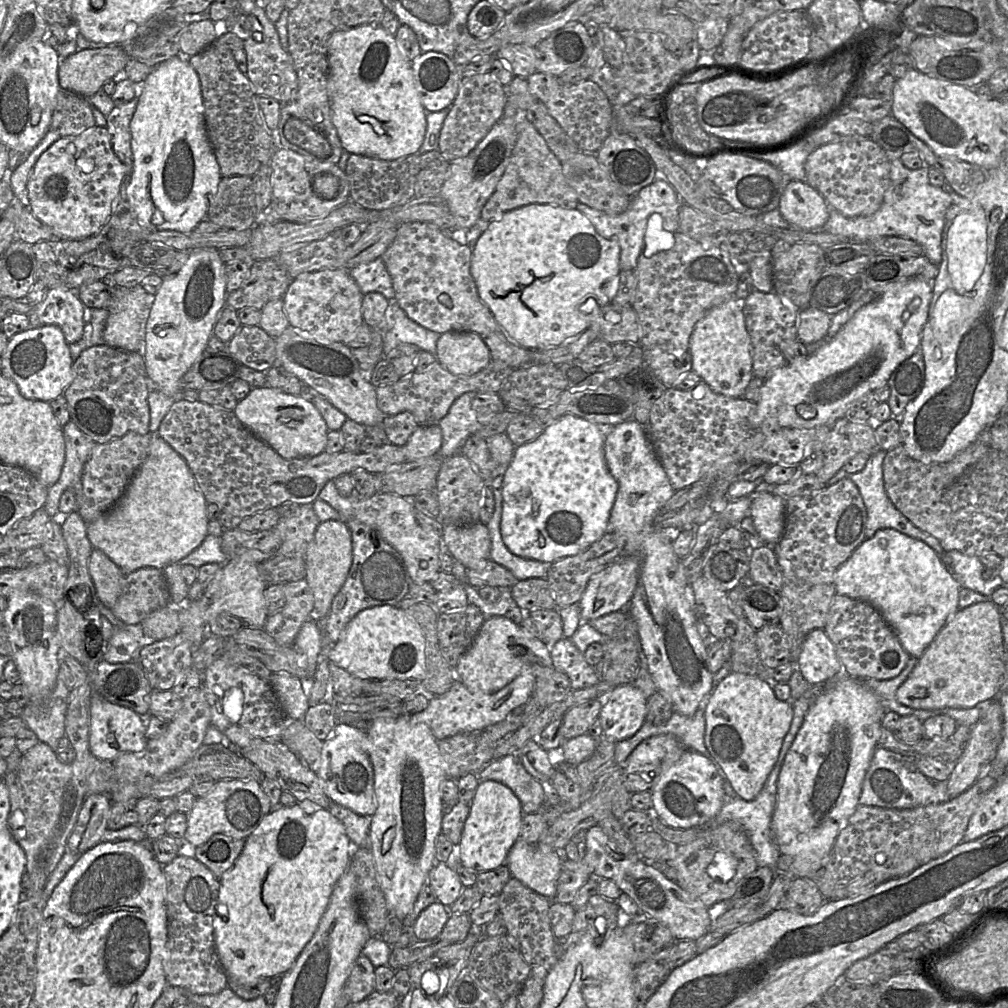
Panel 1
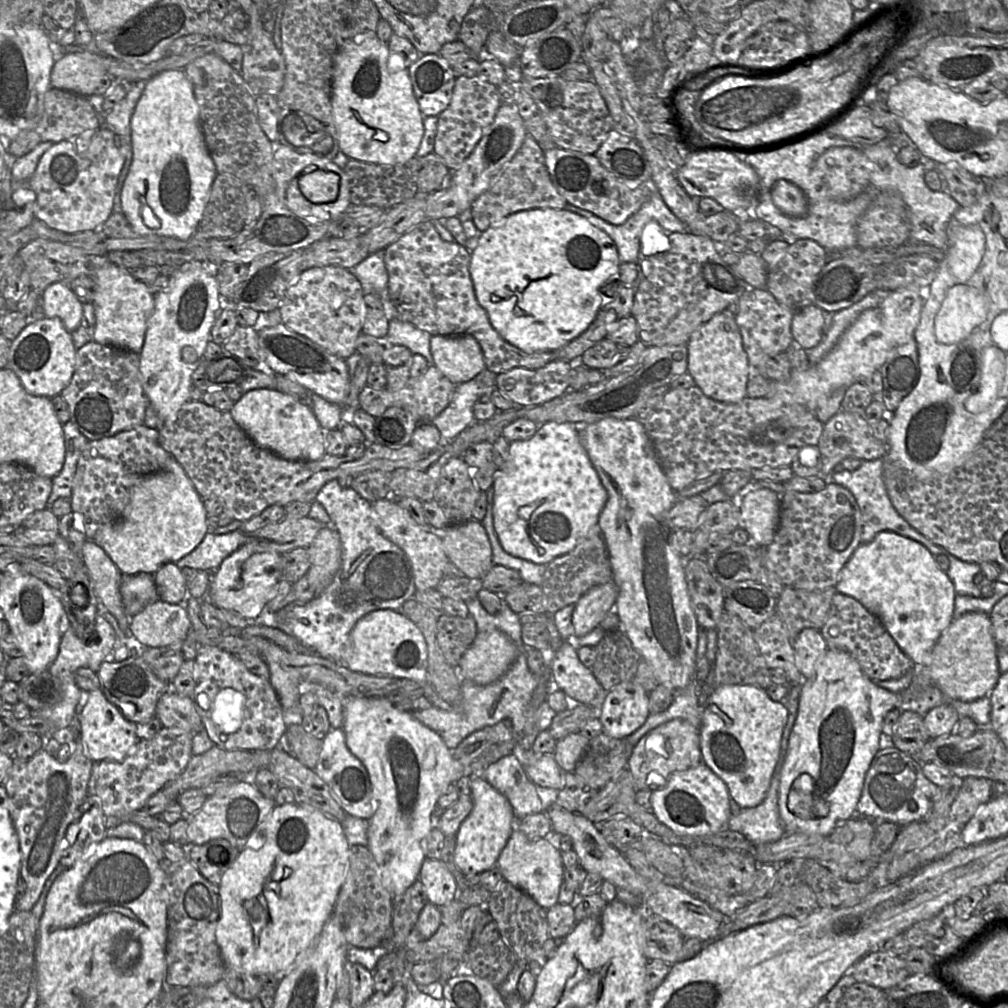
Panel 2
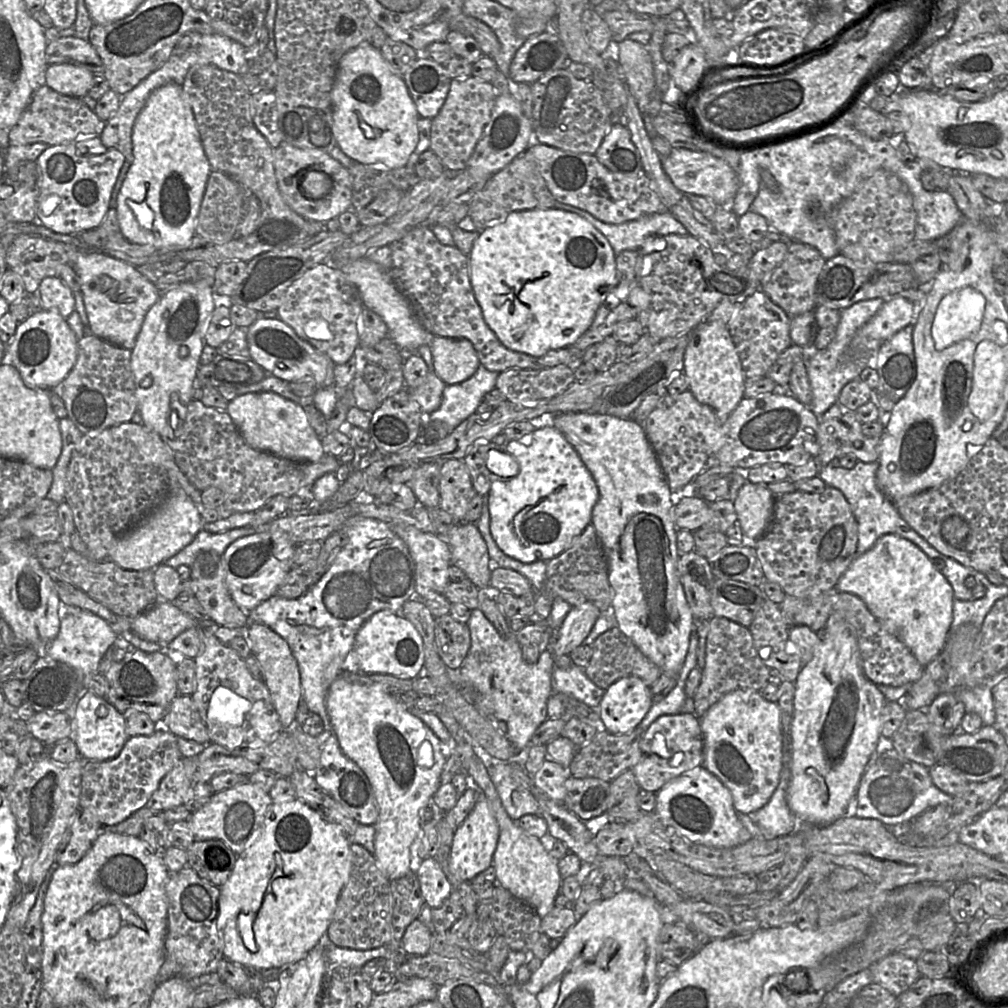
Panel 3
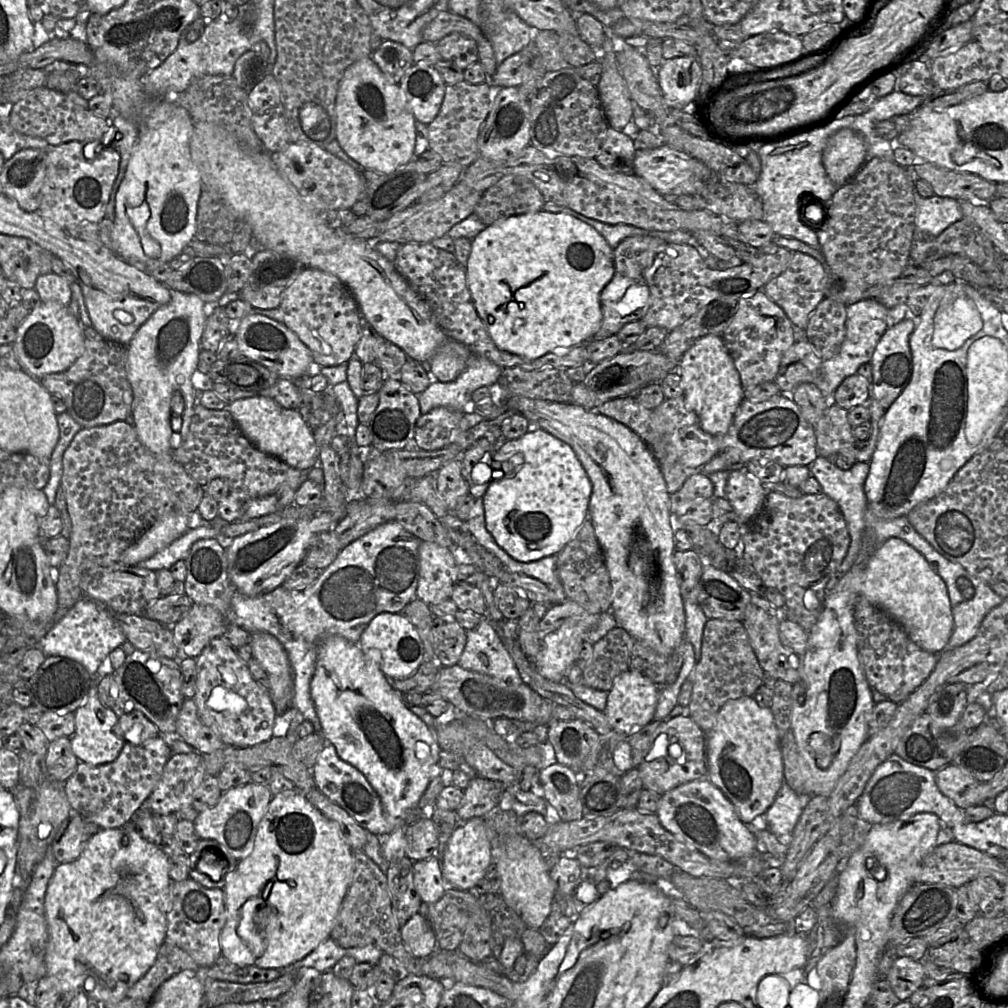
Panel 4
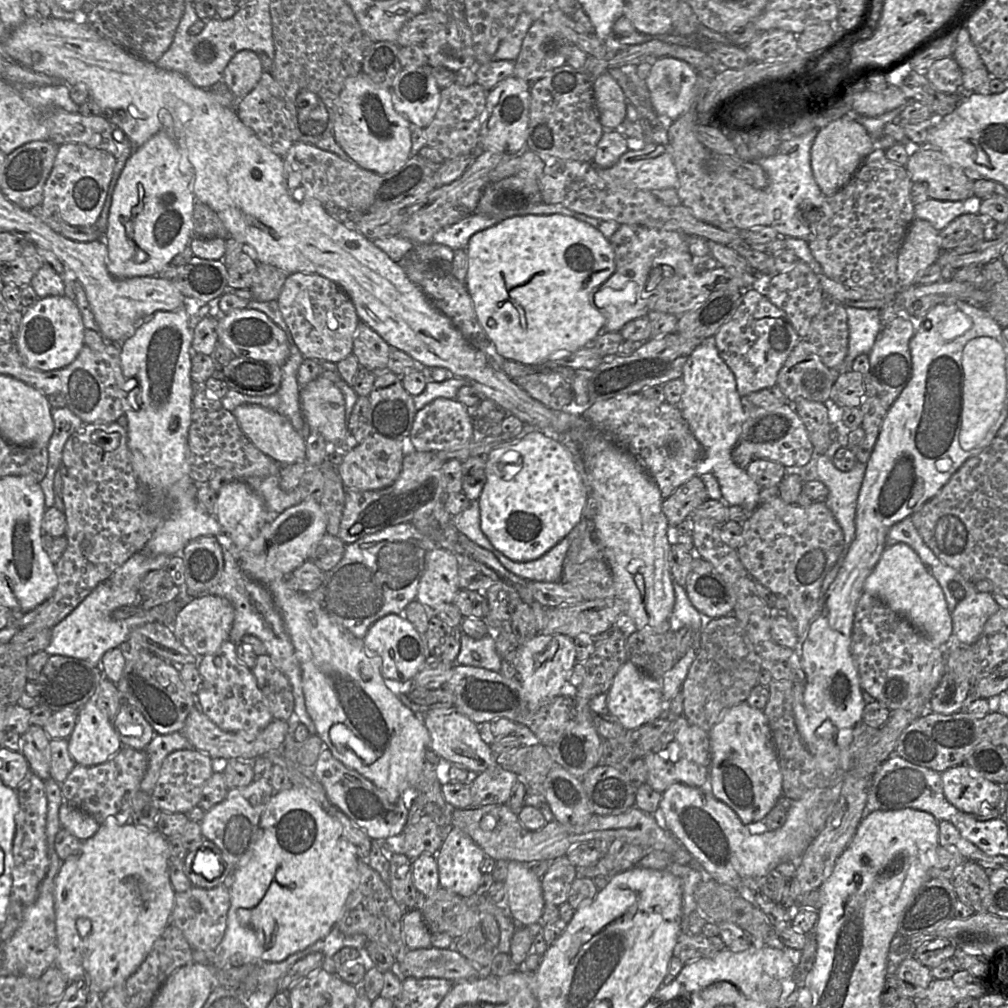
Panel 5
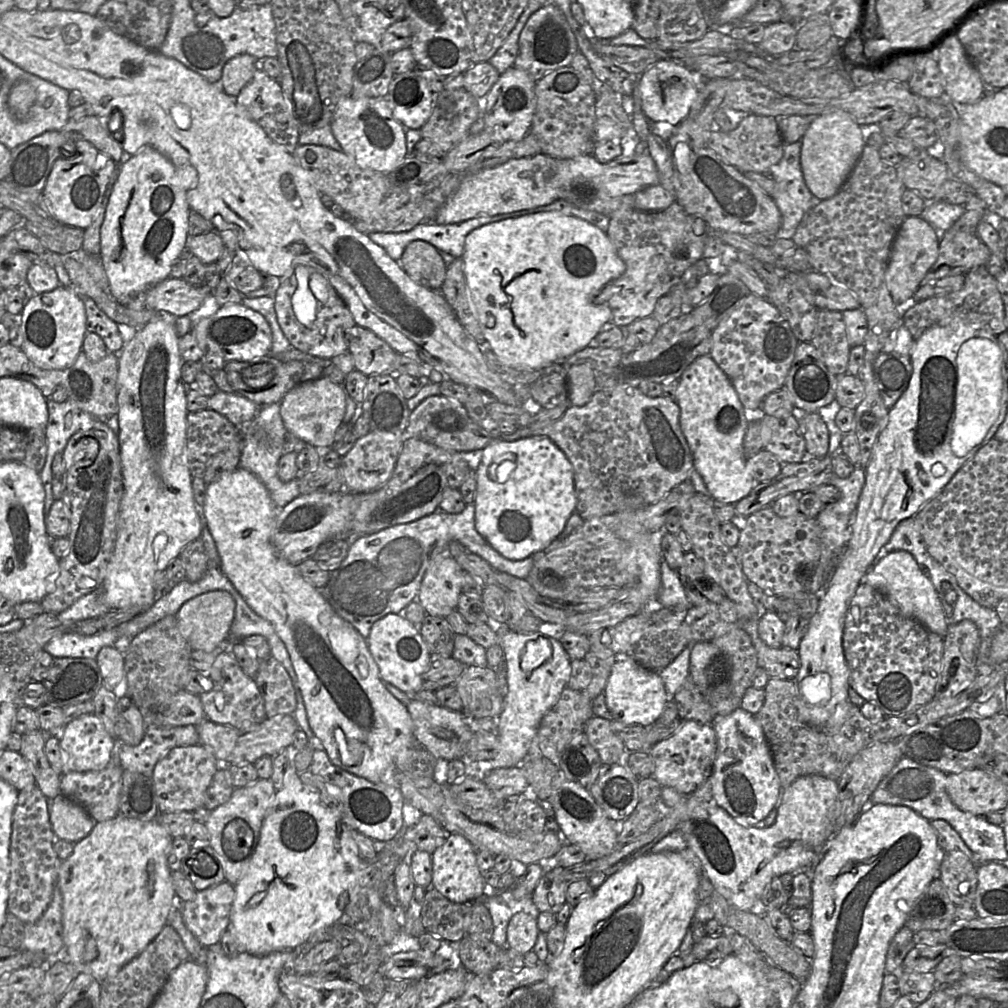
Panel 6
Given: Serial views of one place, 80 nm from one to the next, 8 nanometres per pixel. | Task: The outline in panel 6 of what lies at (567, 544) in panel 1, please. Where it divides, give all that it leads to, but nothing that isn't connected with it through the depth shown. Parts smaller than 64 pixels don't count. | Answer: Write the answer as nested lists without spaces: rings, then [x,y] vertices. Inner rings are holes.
[[[536,435],[530,437],[519,438],[514,441],[502,440],[500,438],[493,438],[483,449],[482,455],[478,462],[477,469],[477,488],[475,494],[475,528],[477,532],[499,553],[504,557],[513,560],[521,560],[532,556],[533,554],[544,550],[555,538],[557,538],[563,531],[569,517],[576,510],[577,506],[577,495],[575,489],[574,481],[574,471],[571,462],[565,455],[565,453],[560,449],[549,437],[545,435]],[[505,466],[514,466],[513,471],[510,473],[508,478],[503,482],[498,479],[502,479],[500,471],[505,468]]]

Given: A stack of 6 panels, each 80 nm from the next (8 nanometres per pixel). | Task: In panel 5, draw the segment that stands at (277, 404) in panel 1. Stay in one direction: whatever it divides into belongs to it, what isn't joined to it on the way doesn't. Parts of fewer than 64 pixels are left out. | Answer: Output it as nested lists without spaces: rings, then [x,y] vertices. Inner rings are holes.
[[[254,404],[240,405],[231,413],[252,444],[279,465],[305,462],[306,441],[286,417],[274,410]]]

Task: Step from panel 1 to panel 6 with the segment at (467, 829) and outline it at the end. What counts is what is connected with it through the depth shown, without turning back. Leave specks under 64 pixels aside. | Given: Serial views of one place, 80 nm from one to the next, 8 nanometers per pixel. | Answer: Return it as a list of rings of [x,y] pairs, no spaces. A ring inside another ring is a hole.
[[[447,834],[445,842],[431,854],[431,857],[431,887],[443,896],[457,903],[474,902],[486,896],[484,874],[477,865],[476,849],[463,835]]]

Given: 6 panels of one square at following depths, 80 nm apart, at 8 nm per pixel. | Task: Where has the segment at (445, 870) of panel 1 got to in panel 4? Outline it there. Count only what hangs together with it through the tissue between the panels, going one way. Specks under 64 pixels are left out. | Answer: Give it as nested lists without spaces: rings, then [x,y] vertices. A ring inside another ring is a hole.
[[[436,857],[414,862],[413,872],[414,885],[423,902],[437,902],[447,890],[447,882],[443,879]]]

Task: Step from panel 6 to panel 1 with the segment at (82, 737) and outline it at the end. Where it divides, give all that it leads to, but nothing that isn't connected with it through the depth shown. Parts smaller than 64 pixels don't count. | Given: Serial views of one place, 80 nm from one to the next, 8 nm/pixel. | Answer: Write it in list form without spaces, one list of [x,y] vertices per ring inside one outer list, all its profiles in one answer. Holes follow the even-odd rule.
[[[93,694],[89,706],[90,733],[89,748],[91,754],[105,761],[112,761],[121,754],[142,752],[147,746],[145,735],[147,718],[135,711],[119,706]]]

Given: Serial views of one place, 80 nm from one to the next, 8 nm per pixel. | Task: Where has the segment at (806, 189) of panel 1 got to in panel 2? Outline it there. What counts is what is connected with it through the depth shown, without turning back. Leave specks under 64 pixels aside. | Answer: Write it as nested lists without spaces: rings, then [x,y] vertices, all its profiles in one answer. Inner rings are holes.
[[[785,180],[776,181],[770,189],[774,205],[785,215],[800,218],[808,211],[808,201],[804,192]]]

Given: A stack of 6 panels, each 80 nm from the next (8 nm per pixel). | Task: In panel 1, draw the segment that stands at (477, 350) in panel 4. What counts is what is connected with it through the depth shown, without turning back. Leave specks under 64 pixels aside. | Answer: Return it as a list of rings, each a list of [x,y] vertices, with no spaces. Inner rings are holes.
[[[410,222],[399,226],[395,239],[381,258],[392,280],[394,299],[411,320],[439,334],[474,332],[487,345],[491,360],[513,368],[535,361],[537,352],[511,339],[479,297],[470,273],[468,245],[445,237],[432,222]]]

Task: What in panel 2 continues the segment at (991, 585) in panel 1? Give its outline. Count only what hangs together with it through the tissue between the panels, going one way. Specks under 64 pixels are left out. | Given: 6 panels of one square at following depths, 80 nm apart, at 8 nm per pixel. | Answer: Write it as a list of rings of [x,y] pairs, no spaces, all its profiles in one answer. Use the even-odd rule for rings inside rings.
[[[947,554],[947,557],[949,568],[946,574],[954,585],[955,593],[981,597],[981,586],[980,584],[976,585],[973,581],[975,574],[981,572],[979,564],[962,561],[951,554]]]

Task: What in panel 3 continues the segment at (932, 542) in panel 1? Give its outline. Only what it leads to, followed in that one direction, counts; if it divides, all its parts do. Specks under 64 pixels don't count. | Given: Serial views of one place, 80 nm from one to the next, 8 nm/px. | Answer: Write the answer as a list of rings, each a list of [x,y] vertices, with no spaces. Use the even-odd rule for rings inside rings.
[[[860,462],[852,469],[844,469],[838,466],[827,464],[821,466],[818,476],[827,486],[840,490],[848,501],[851,511],[857,521],[857,549],[856,555],[861,555],[868,551],[876,541],[885,534],[897,534],[908,539],[917,545],[932,561],[932,559],[940,558],[940,553],[933,548],[925,539],[923,539],[910,525],[902,518],[896,510],[893,502],[878,487],[876,481],[876,473],[878,470],[878,462]]]

